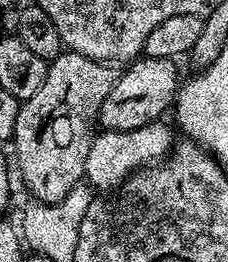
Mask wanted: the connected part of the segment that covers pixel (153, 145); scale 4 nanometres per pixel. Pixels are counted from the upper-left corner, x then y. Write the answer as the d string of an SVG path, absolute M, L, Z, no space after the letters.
M164 123L147 124L138 130L125 132L97 131L92 138L90 154L86 154L84 174L87 183L93 189L101 188L101 193L108 194L119 188L132 173L140 168L165 159L174 147L174 139L172 140L173 125Z

